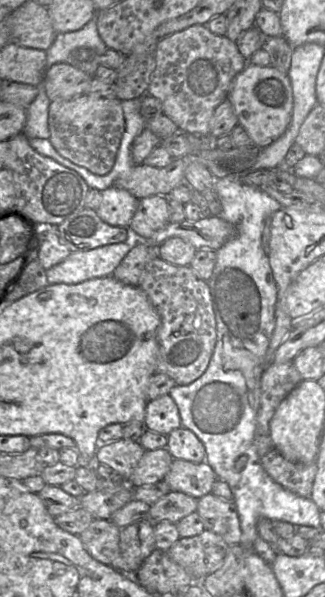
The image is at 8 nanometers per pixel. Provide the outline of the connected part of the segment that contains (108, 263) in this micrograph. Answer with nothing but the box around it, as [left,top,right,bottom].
[46,239,136,284]

